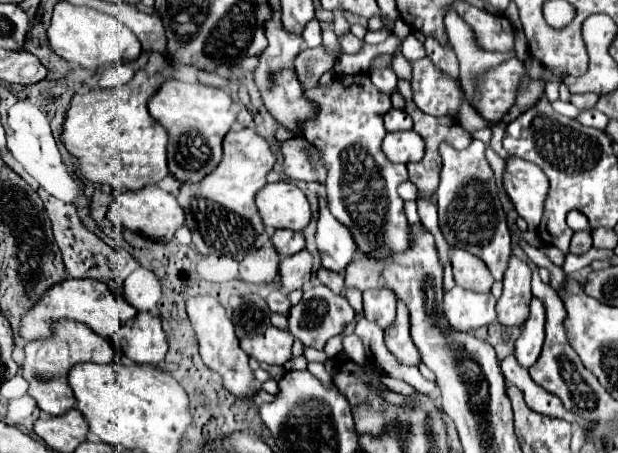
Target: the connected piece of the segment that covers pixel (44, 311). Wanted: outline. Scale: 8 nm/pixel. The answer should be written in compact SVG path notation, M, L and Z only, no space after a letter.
M65 279L53 285L45 293L45 297L35 305L35 309L29 309L29 313L21 321L21 337L25 341L47 339L53 333L53 325L57 321L71 319L89 325L97 335L109 339L121 325L133 321L135 317L137 309L133 309L119 293L113 293L105 283L93 279Z

